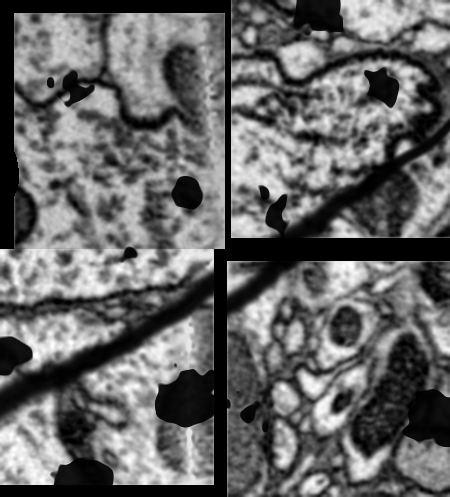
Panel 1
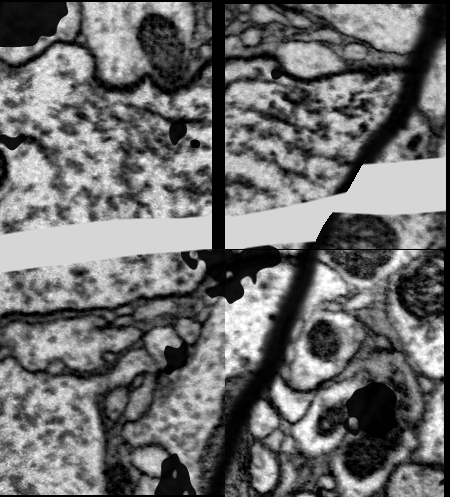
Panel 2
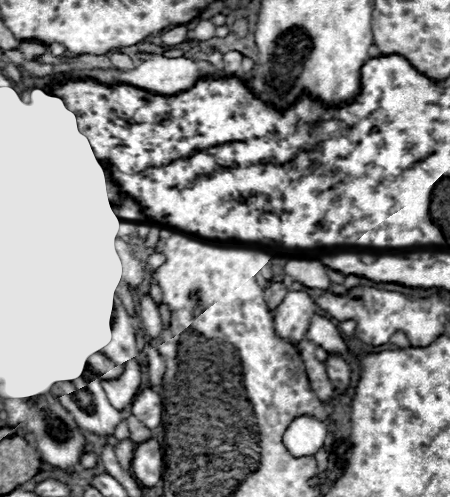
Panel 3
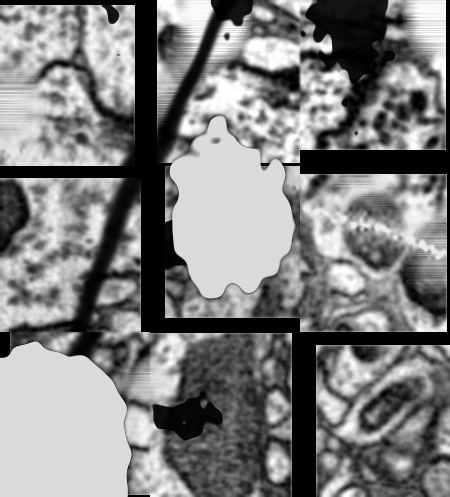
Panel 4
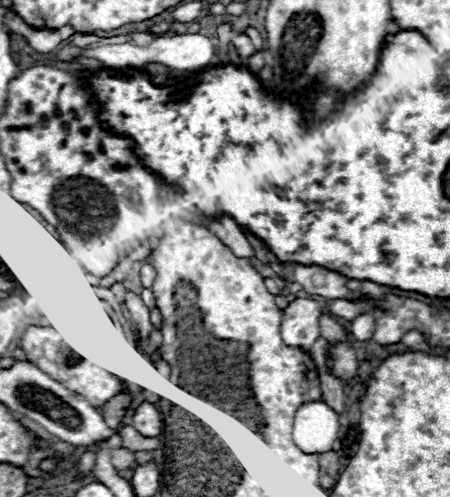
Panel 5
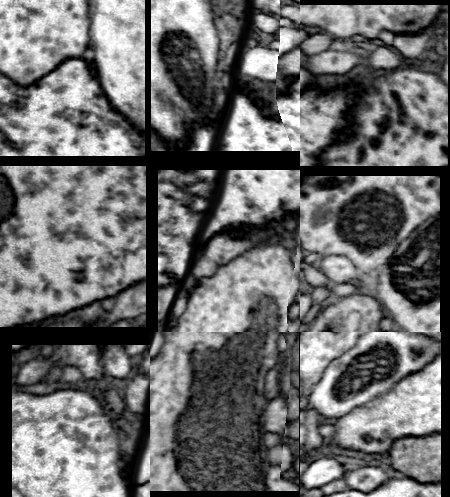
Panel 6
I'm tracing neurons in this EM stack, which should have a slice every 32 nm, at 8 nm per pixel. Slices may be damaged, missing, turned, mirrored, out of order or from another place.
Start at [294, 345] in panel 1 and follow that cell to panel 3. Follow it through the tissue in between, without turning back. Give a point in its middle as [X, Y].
[148, 315]

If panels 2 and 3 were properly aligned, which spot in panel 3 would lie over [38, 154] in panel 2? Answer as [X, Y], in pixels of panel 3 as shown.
[413, 175]

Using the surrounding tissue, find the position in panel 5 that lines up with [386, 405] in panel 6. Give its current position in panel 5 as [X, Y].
[27, 434]

